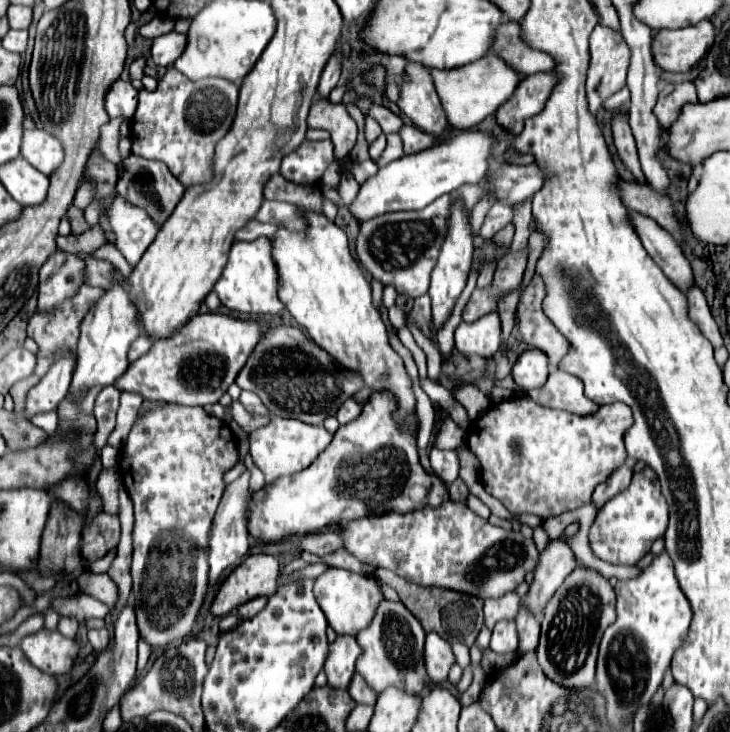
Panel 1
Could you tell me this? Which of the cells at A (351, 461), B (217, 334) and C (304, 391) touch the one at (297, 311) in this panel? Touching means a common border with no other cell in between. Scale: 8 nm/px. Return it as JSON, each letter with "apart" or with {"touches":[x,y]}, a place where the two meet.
{"A":{"touches":[397,404]},"B":"apart","C":{"touches":[330,354]}}

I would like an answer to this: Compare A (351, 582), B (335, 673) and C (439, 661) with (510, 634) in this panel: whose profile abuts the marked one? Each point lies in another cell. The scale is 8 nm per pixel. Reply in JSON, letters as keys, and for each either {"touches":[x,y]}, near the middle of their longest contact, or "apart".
{"A":"apart","B":"apart","C":"apart"}

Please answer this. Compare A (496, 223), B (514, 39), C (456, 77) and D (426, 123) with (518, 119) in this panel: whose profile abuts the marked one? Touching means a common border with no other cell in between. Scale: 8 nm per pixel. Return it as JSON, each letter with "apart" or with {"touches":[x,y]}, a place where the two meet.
{"A":"apart","B":{"touches":[539,72]},"C":{"touches":[511,96]},"D":"apart"}

